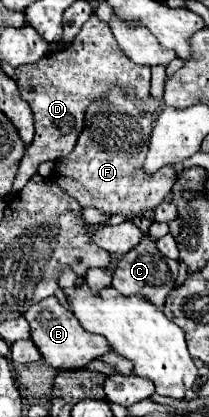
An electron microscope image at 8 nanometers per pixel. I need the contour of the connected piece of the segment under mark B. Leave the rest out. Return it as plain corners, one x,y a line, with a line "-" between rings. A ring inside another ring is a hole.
55,296
45,298
43,302
37,302
35,306
31,306
25,314
25,320
31,326
31,340
35,342
35,346
39,348
43,360
57,368
57,370
75,370
75,368
83,368
87,366
91,360
109,354
111,348
107,344
107,340
99,334
91,334
87,332
79,320
75,318
75,314
67,308
63,308
59,304
59,300

